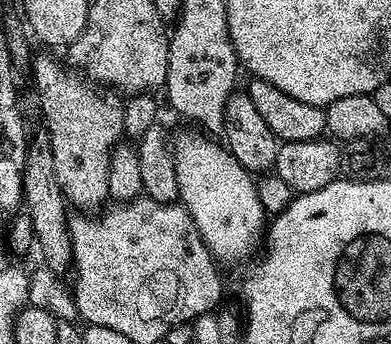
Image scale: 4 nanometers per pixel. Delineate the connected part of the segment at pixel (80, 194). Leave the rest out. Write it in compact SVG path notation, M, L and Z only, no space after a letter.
M37 54L32 57L31 71L37 100L41 103L41 116L45 119L43 127L50 136L57 185L65 200L73 208L77 207L74 209L100 209L110 199L107 186L109 159L114 144L123 136L126 101L114 89L98 86L72 67L61 65L53 57L56 55L45 55L49 56Z

